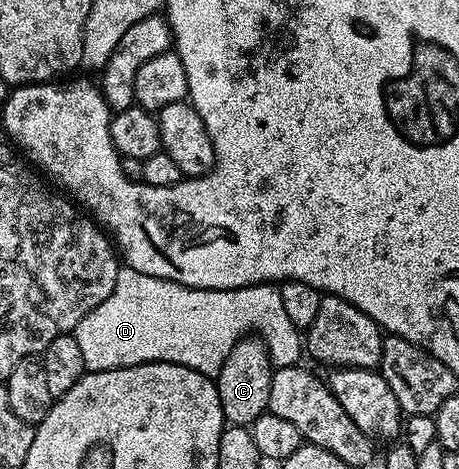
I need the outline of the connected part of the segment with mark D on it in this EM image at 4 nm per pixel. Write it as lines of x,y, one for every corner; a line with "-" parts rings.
128,266
118,267
115,290
111,290
108,298
95,306
91,314
83,317
71,334
75,342
79,342
83,362
90,372
167,362
187,366
199,374
213,378
223,366
227,354
231,354
233,347
250,334
256,334
264,340
274,369
294,367
300,361
297,359
303,356
302,329
297,328
285,313
281,290
276,283
252,284
235,290
188,288
179,282
155,278
151,274
139,274
139,270

